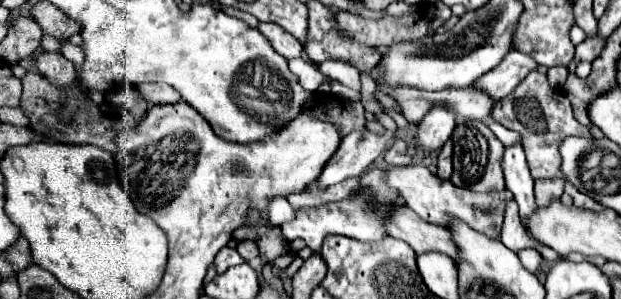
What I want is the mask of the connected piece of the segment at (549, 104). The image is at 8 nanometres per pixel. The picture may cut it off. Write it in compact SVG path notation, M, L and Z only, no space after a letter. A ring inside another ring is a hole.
M530 71L526 79L498 105L492 109L492 117L502 123L504 127L510 127L512 131L520 133L522 145L526 149L526 159L530 165L530 173L534 179L540 177L562 177L560 173L560 153L558 143L562 137L578 135L578 137L590 137L588 127L580 125L572 115L572 105L566 101L566 97L552 89L546 81L546 75L538 71Z

